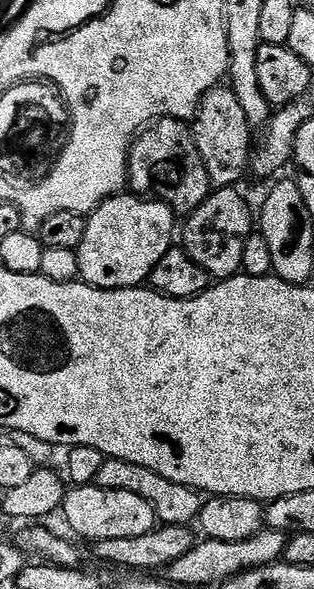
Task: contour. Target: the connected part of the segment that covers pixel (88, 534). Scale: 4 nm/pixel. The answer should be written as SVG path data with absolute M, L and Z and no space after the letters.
M97 485L71 486L60 508L60 515L66 518L67 525L80 538L91 541L108 541L116 537L141 537L144 533L153 531L156 526L152 505L148 505L144 497L136 497L136 493L104 489Z

